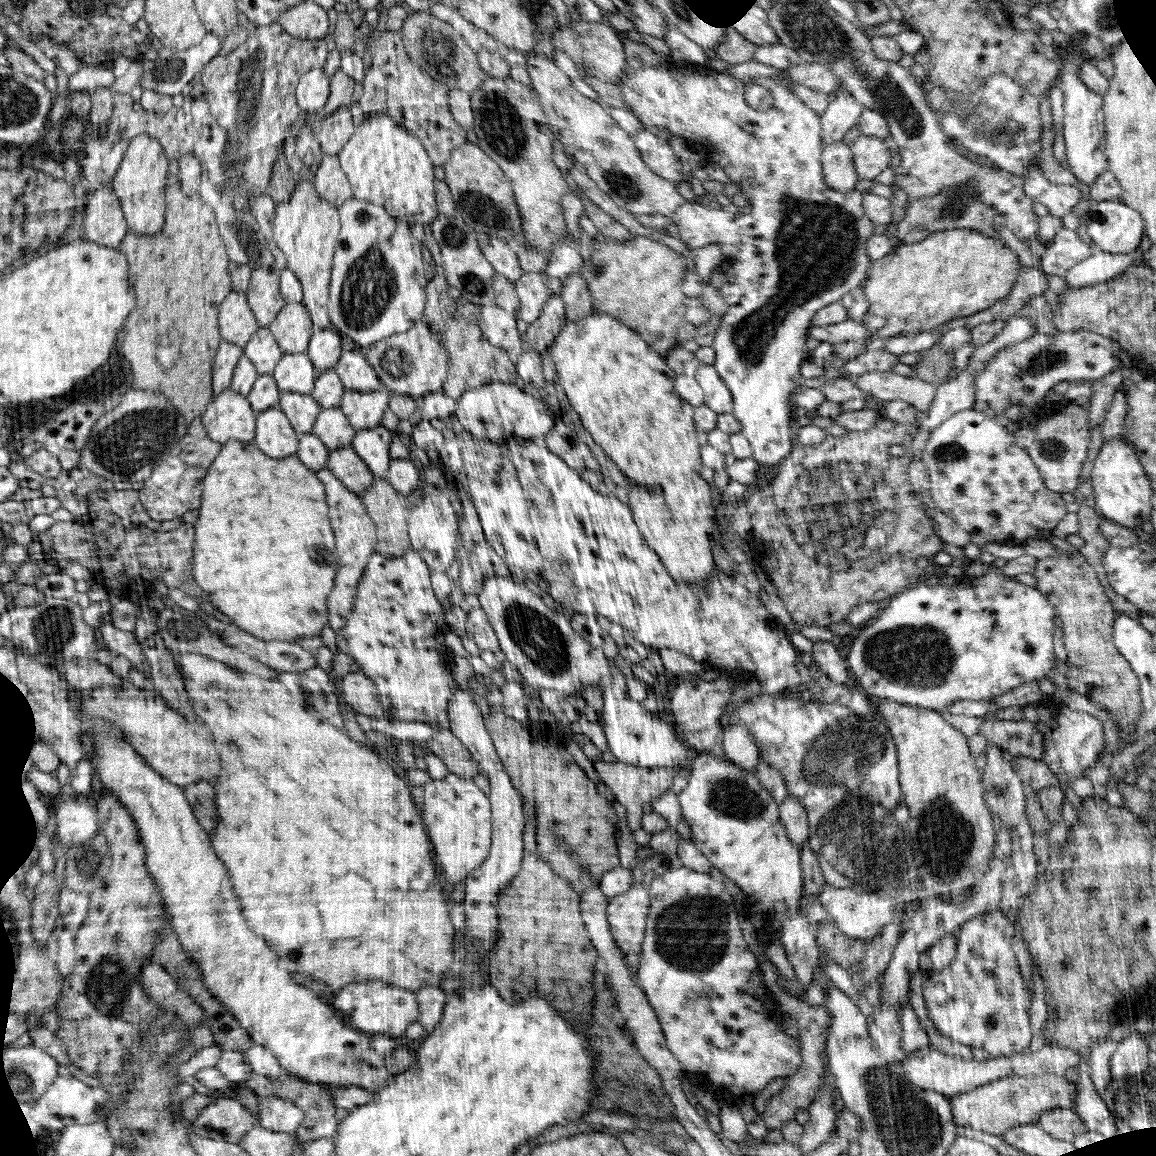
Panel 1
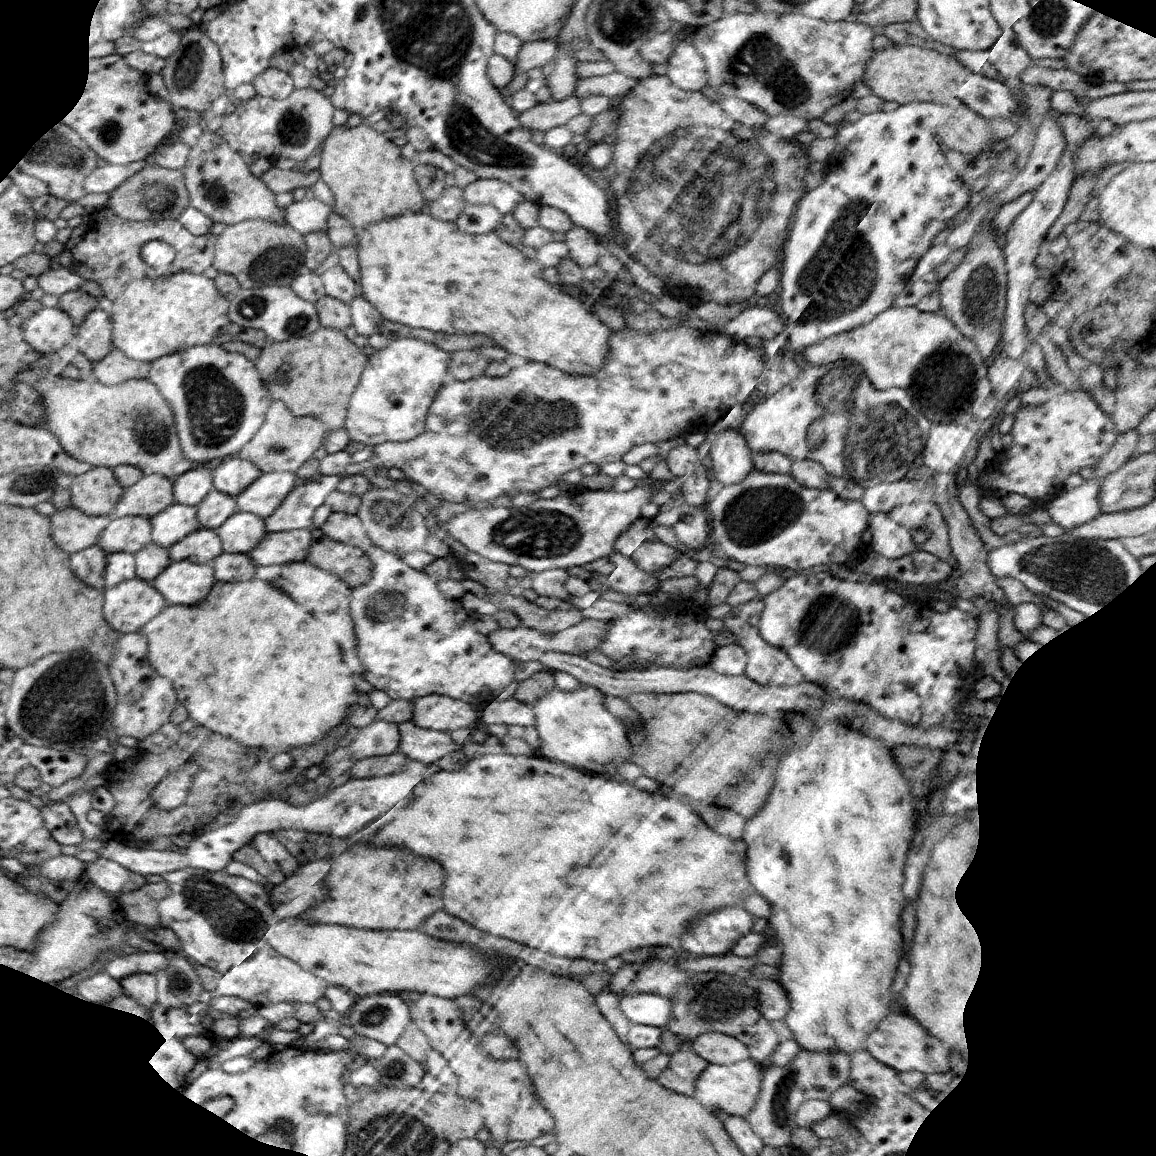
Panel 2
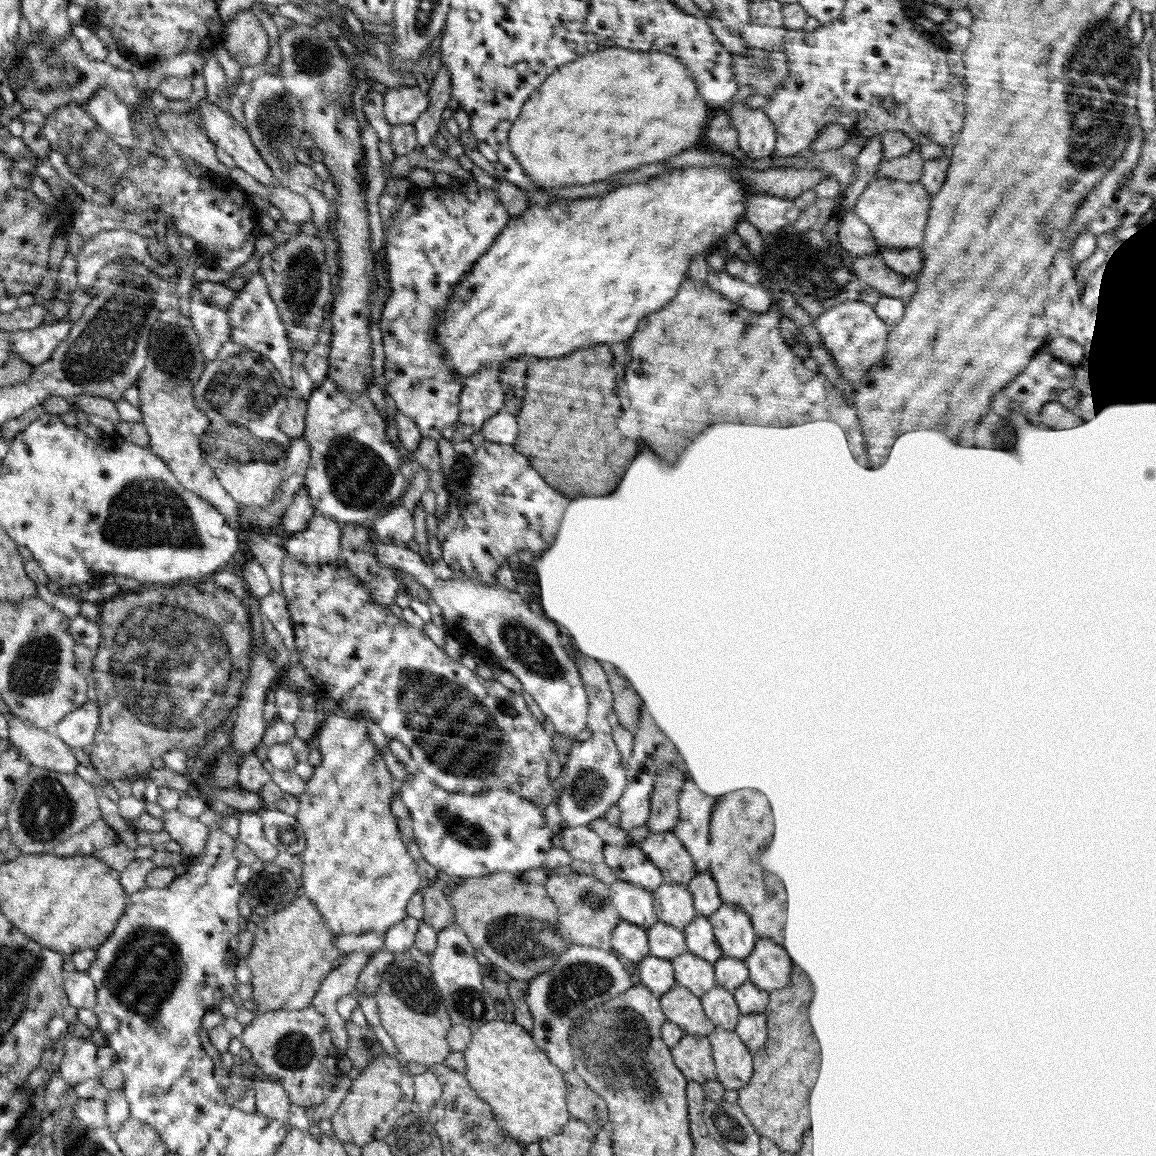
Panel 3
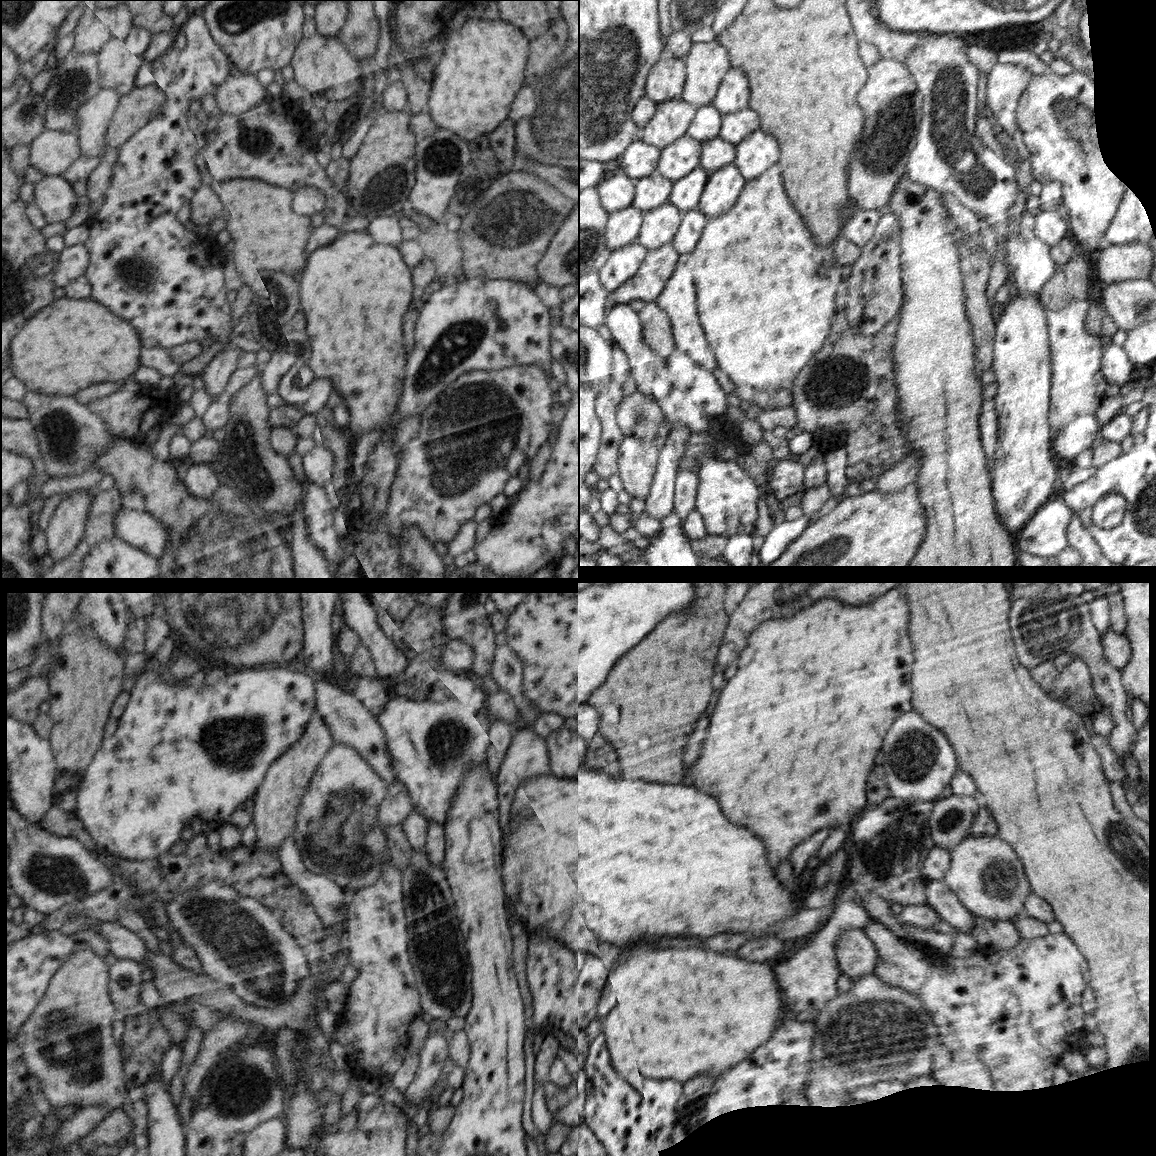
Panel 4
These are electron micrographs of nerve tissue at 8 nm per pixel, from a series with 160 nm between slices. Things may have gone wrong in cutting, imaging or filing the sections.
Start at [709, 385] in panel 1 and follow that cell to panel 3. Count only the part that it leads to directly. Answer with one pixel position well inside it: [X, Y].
[250, 833]

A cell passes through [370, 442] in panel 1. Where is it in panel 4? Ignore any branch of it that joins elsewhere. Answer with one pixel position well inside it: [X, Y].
[623, 261]

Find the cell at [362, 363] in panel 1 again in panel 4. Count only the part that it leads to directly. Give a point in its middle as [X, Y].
[617, 194]

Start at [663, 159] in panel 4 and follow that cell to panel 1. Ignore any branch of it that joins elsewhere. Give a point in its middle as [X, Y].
[296, 372]

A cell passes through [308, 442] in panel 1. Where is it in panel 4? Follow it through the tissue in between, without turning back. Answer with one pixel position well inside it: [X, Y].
[685, 239]

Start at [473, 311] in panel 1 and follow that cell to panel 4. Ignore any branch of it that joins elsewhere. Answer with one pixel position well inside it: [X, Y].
[492, 244]

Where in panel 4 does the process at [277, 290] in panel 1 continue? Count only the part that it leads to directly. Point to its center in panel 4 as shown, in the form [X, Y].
[664, 82]

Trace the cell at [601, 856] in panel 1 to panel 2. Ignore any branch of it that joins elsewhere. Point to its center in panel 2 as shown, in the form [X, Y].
[585, 636]

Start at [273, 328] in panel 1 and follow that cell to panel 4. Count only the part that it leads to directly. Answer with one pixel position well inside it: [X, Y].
[671, 120]

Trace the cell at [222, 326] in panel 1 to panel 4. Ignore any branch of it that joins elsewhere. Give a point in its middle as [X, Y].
[706, 62]

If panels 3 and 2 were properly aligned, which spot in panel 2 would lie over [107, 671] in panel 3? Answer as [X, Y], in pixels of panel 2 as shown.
[733, 127]

